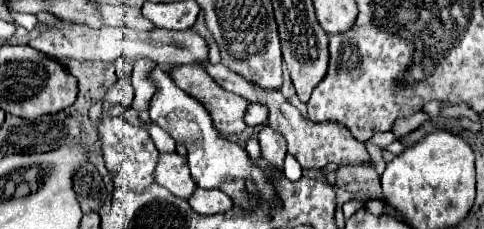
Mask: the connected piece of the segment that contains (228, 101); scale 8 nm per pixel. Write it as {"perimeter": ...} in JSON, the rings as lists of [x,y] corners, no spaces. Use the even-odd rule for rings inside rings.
{"perimeter":[[[194,62],[194,64],[184,64],[184,66],[174,66],[172,68],[172,78],[174,78],[174,82],[176,82],[178,88],[182,88],[186,94],[190,94],[192,98],[196,98],[198,102],[204,104],[204,108],[208,110],[208,114],[210,114],[210,118],[212,118],[212,122],[214,122],[214,126],[216,126],[216,130],[218,130],[220,136],[228,138],[230,134],[240,134],[246,128],[244,114],[246,114],[246,108],[248,108],[250,102],[246,98],[242,98],[242,96],[230,94],[224,88],[220,88],[206,74],[206,70],[204,70],[202,64]]]}

